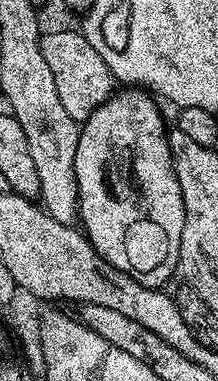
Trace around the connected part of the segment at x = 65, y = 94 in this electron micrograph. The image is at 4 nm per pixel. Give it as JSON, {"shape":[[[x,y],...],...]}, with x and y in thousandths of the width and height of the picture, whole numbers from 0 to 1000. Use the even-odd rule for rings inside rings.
{"shape":[[[353,76],[197,89],[193,134],[202,160],[239,186],[239,210],[257,210],[275,273],[294,273],[294,294],[312,294],[339,320],[390,320],[404,304],[422,304],[422,294],[440,294],[440,283],[459,283],[459,273],[491,268],[509,247],[528,244],[532,207],[505,192],[500,168]]]}

